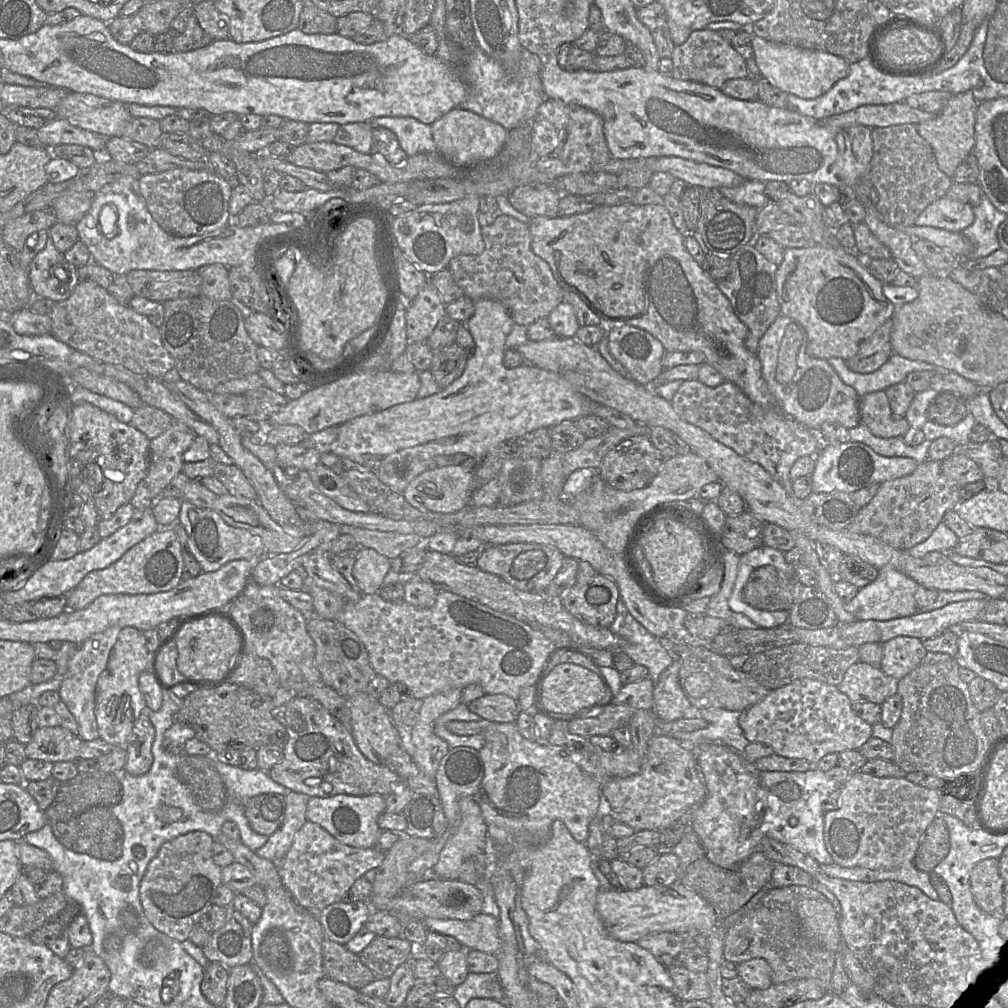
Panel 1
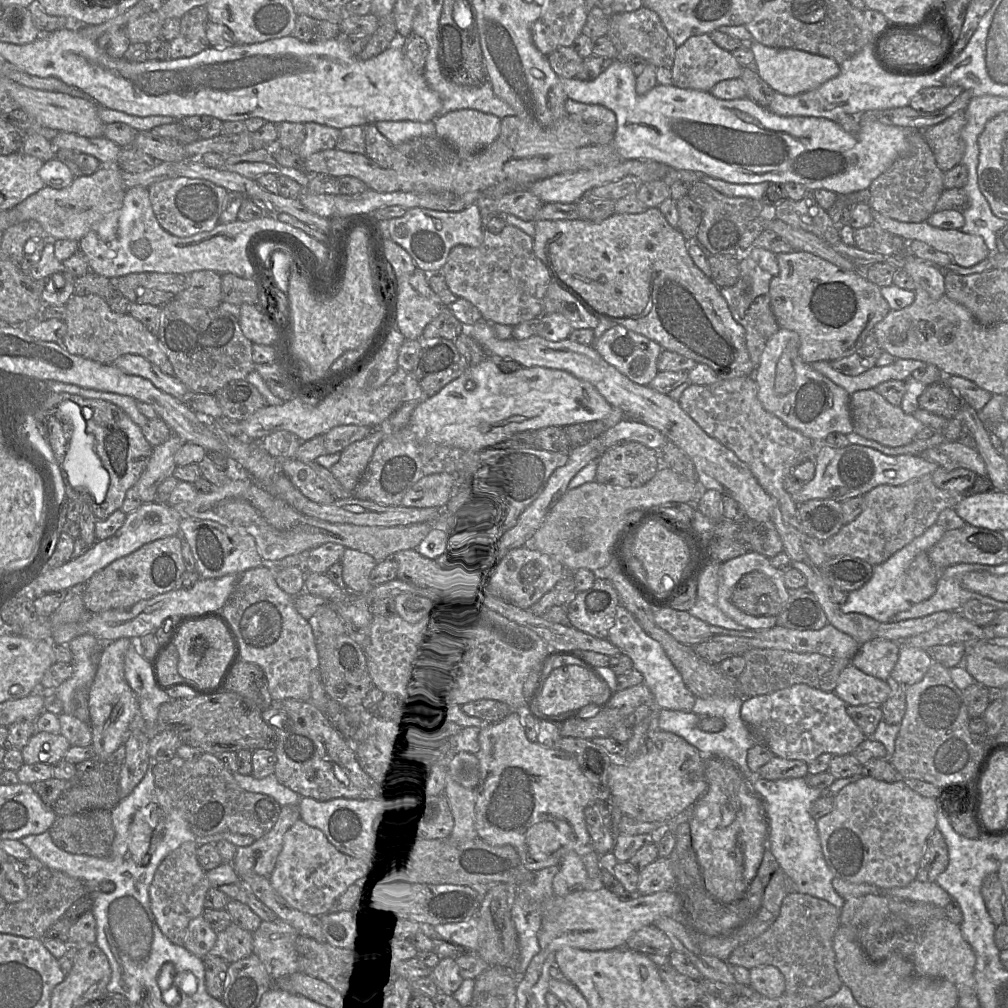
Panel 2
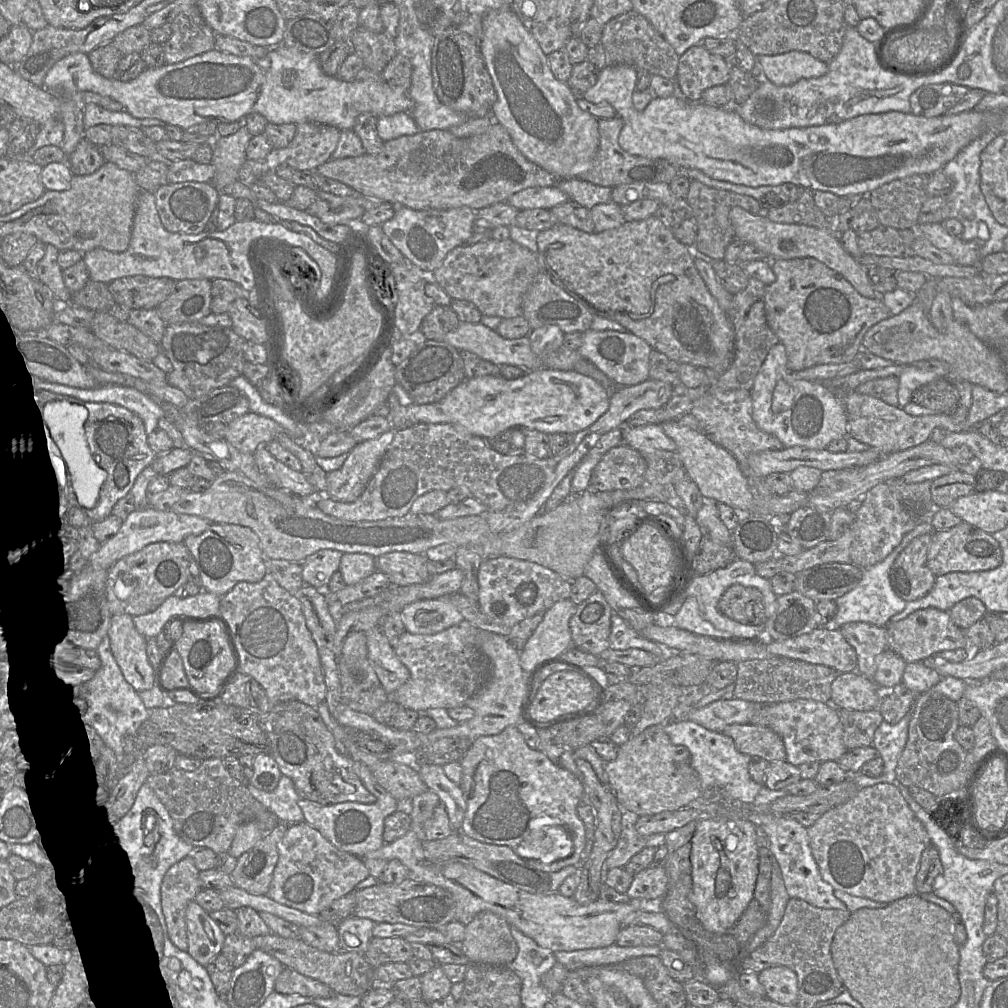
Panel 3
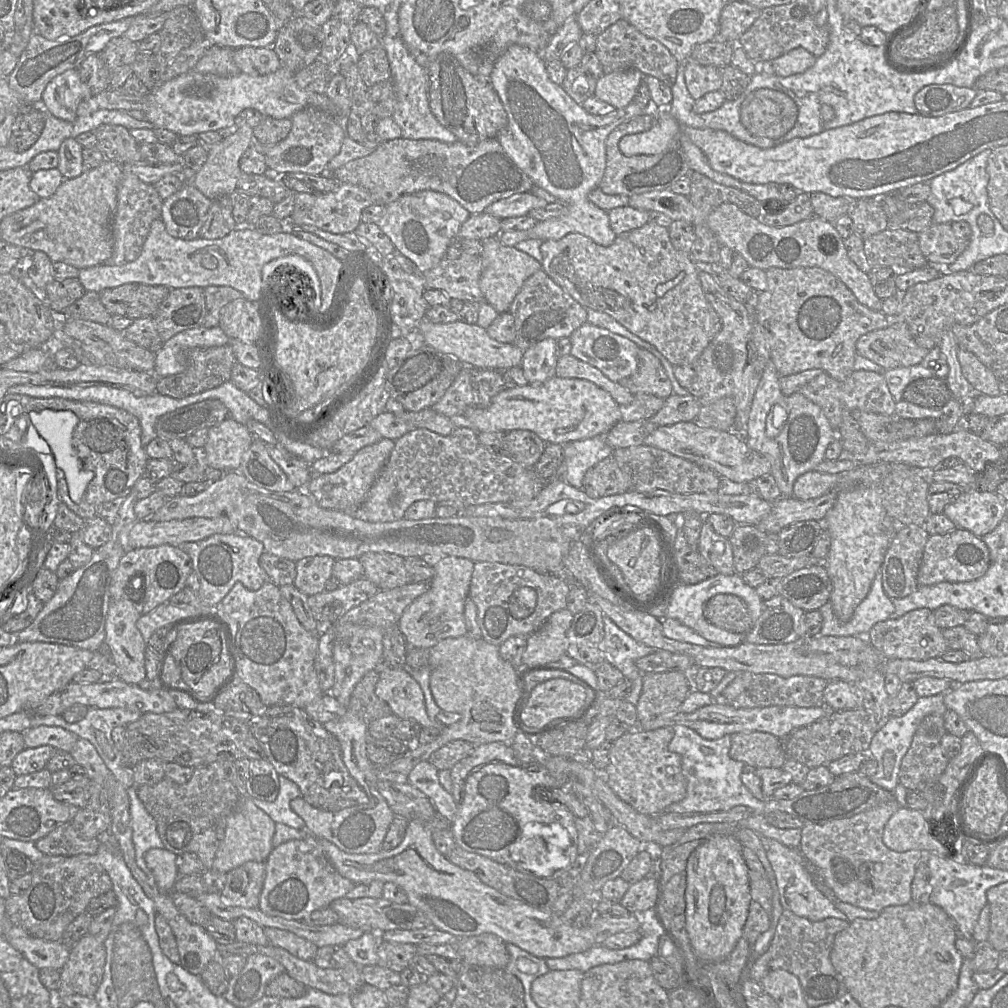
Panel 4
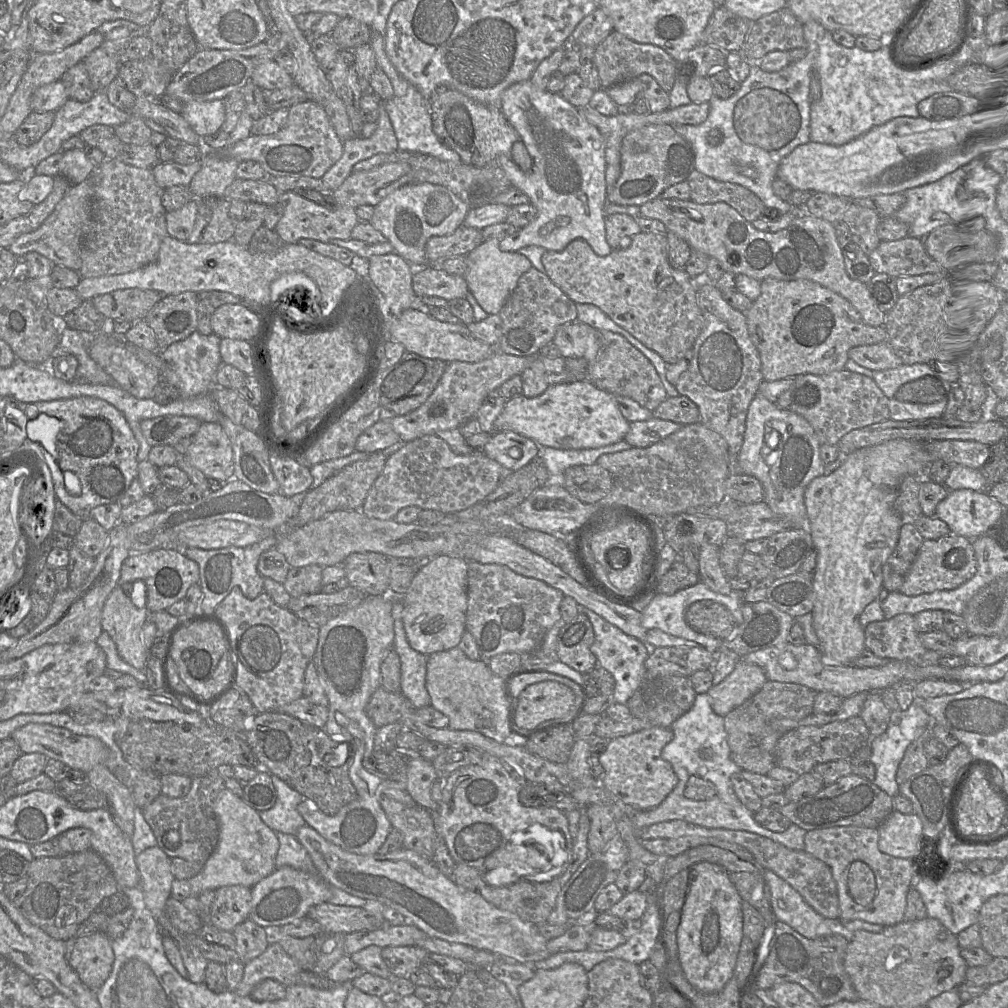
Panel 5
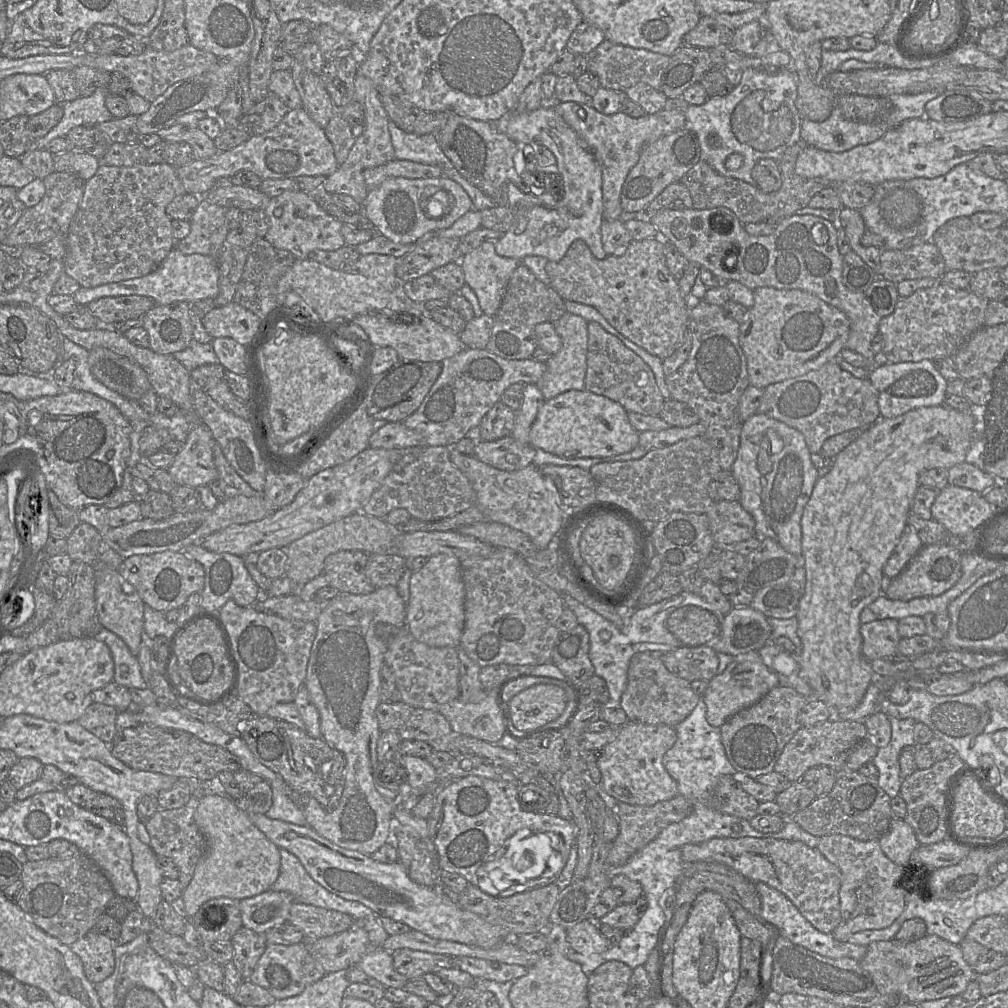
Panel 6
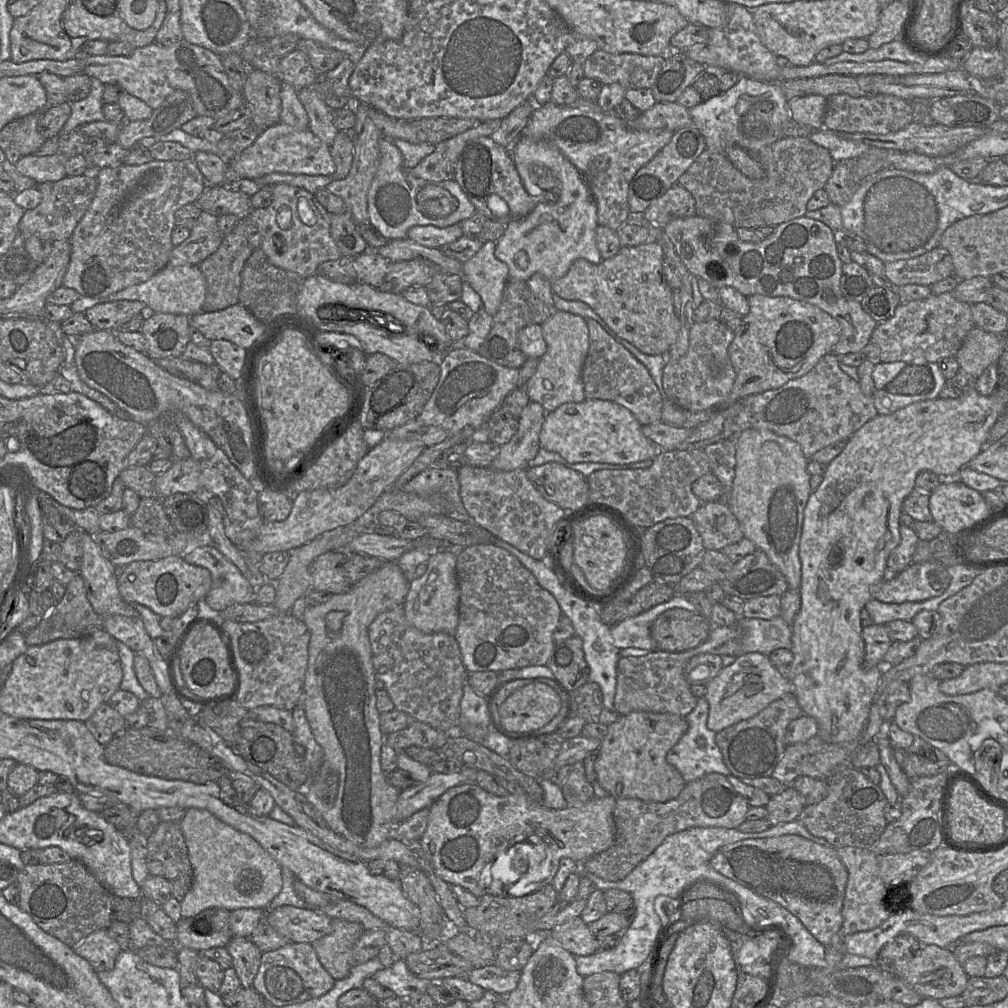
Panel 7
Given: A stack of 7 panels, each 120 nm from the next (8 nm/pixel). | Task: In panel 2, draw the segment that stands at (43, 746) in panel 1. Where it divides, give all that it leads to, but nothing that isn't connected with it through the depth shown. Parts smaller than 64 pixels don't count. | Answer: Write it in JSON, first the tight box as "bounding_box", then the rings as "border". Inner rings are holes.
{"bounding_box":[21,732,70,765],"border":[[[36,732],[21,752],[25,764],[54,765],[64,759],[70,747],[68,740],[61,733]]]}

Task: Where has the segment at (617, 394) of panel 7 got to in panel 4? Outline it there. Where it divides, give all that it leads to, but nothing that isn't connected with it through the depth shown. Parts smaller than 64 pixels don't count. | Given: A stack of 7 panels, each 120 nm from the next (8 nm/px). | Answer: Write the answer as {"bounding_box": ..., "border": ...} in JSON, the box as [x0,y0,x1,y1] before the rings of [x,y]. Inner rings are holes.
{"bounding_box":[618,347,672,399],"border":[[[638,347],[637,371],[618,383],[630,393],[651,394],[666,399],[672,395],[672,384],[658,358],[648,350]]]}

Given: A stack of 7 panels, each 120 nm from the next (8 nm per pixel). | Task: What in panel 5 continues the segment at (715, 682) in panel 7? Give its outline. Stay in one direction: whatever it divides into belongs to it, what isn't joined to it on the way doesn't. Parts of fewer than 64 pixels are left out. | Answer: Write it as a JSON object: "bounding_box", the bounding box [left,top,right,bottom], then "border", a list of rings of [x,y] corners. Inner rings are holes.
{"bounding_box":[708,660,767,717],"border":[[[739,660],[721,683],[708,690],[713,711],[725,717],[757,693],[767,680],[762,668]]]}

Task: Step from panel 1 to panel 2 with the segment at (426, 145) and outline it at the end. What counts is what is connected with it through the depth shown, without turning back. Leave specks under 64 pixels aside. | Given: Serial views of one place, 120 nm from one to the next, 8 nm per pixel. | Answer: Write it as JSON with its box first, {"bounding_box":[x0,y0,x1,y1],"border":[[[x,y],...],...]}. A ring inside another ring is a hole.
{"bounding_box":[377,121,435,147],"border":[[[378,121],[377,129],[396,147],[418,137],[435,136],[434,121]]]}

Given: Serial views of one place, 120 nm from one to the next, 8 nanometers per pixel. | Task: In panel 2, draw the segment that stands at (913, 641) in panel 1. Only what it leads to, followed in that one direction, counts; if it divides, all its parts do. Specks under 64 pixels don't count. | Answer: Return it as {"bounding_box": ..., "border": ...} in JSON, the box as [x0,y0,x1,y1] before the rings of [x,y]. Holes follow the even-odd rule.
{"bounding_box":[890,644,933,685],"border":[[[900,644],[899,658],[890,674],[892,684],[911,685],[920,682],[933,660],[920,648]]]}

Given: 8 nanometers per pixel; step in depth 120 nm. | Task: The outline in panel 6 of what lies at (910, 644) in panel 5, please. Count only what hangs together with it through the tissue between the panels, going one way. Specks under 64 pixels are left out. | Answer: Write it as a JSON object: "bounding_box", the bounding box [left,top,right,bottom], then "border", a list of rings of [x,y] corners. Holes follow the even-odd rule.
{"bounding_box":[860,619,901,660],"border":[[[877,619],[860,625],[862,654],[867,660],[897,656],[897,645],[901,640],[898,622],[896,619]]]}

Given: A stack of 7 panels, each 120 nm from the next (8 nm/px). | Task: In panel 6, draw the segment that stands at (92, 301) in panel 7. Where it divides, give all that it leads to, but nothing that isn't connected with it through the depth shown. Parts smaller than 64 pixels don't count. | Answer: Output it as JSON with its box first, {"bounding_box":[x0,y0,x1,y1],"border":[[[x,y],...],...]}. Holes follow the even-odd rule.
{"bounding_box":[74,246,219,306],"border":[[[176,246],[169,252],[157,269],[151,273],[120,282],[103,284],[93,288],[80,287],[74,294],[79,306],[88,306],[99,298],[126,295],[142,295],[152,298],[156,305],[169,305],[178,301],[188,303],[214,299],[218,292],[219,269],[216,257],[202,254],[183,254]]]}

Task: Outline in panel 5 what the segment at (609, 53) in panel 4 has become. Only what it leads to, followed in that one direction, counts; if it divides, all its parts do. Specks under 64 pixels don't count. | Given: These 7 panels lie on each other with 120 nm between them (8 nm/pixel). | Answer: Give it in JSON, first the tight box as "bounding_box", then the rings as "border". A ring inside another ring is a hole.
{"bounding_box":[593,30,676,93],"border":[[[615,30],[595,47],[593,63],[597,67],[603,89],[642,74],[652,76],[668,93],[674,86],[676,61],[665,50],[653,44],[638,43]]]}

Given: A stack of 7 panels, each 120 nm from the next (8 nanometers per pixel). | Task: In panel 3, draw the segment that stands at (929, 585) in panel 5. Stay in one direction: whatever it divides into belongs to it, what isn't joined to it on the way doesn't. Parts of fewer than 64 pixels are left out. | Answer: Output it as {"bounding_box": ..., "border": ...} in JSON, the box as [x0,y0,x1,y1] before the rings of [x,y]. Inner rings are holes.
{"bounding_box":[927,522,1002,576],"border":[[[962,522],[958,526],[932,533],[931,545],[927,554],[927,566],[936,576],[950,572],[976,572],[997,568],[1002,563],[1002,550],[991,534]]]}

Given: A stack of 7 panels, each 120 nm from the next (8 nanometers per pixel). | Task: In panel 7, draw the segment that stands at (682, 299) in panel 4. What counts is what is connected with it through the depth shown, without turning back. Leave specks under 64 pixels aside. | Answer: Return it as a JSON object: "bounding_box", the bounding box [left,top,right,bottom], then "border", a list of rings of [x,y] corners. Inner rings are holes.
{"bounding_box":[551,240,680,355],"border":[[[649,240],[632,247],[621,247],[619,252],[599,264],[585,259],[575,260],[562,278],[551,281],[554,294],[564,300],[582,301],[590,306],[620,338],[628,341],[647,355],[667,354],[679,337],[680,318],[674,312],[673,290],[668,285],[663,269],[664,252],[659,243]]]}

